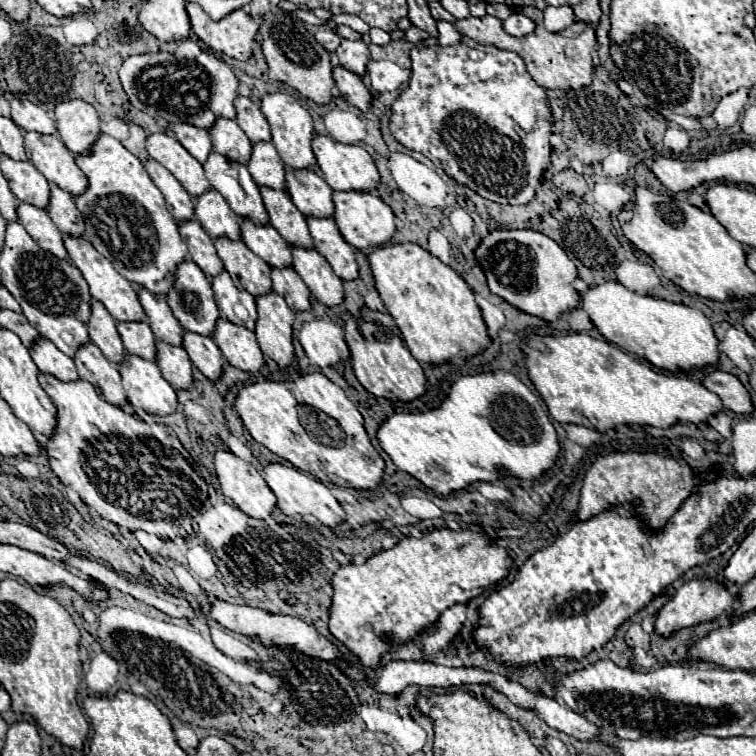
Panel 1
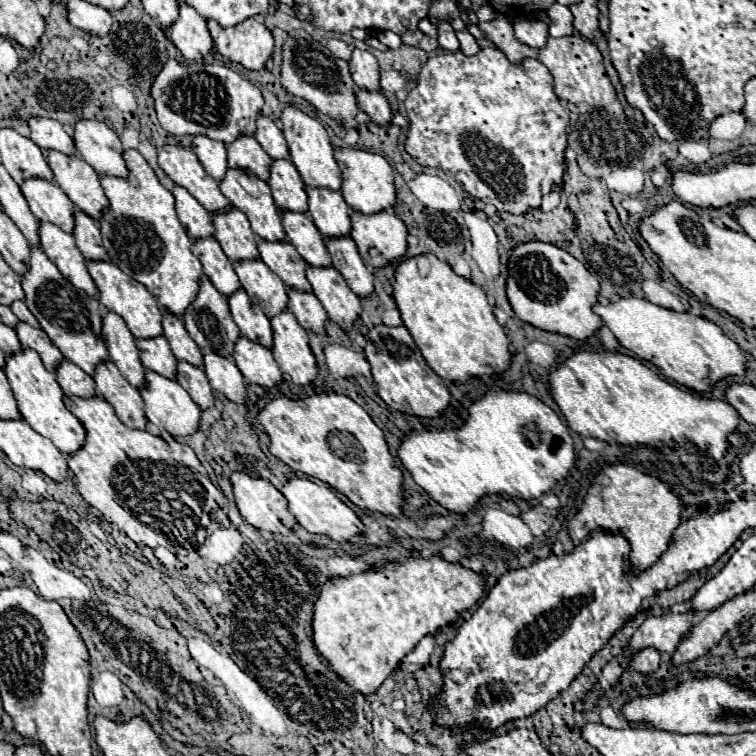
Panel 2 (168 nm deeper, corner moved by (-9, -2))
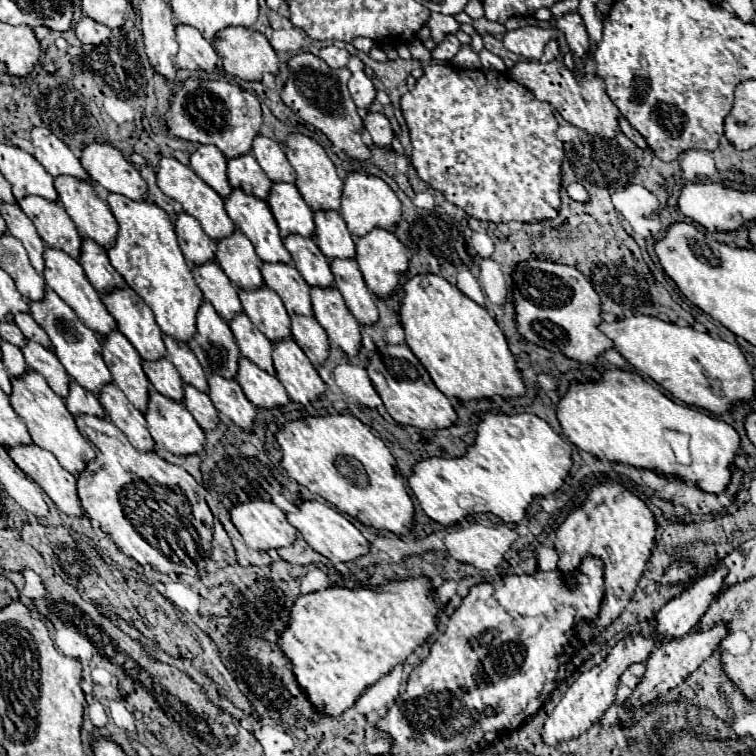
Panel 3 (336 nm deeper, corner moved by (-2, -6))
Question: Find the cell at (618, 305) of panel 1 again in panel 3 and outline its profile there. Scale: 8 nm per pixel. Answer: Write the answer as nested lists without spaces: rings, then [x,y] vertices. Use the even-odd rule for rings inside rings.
[[[645,314],[619,318],[611,324],[601,322],[599,330],[613,340],[615,350],[629,364],[633,364],[641,374],[649,376],[651,380],[655,380],[659,386],[663,386],[667,392],[671,392],[675,398],[683,400],[689,406],[705,408],[713,414],[725,414],[727,410],[733,408],[733,404],[737,400],[753,398],[753,376],[751,376],[751,368],[749,368],[743,352],[737,346],[733,346],[721,338],[713,338],[705,332],[697,332],[691,326],[677,326],[671,322],[663,322],[657,316],[645,316]]]

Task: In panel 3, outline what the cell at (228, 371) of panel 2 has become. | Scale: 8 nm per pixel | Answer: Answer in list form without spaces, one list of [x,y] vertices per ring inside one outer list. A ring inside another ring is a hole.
[[[209,374],[207,382],[209,382],[209,398],[213,400],[215,408],[243,430],[251,430],[255,406],[247,400],[241,386],[235,380],[227,380],[219,374]]]

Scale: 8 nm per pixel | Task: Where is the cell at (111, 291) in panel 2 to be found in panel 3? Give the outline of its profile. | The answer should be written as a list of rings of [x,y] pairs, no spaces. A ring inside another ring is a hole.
[[[117,286],[117,290],[103,294],[101,300],[115,318],[119,332],[135,346],[143,360],[157,360],[167,354],[153,312],[131,286]]]

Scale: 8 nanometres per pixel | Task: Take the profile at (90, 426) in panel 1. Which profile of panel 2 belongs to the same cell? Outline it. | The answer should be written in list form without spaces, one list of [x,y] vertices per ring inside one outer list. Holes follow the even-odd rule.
[[[66,396],[64,404],[86,428],[86,444],[68,456],[82,498],[138,546],[164,546],[178,558],[198,552],[212,522],[210,514],[218,508],[218,488],[210,482],[194,450],[180,442],[170,446],[160,436],[124,426],[100,396]]]

